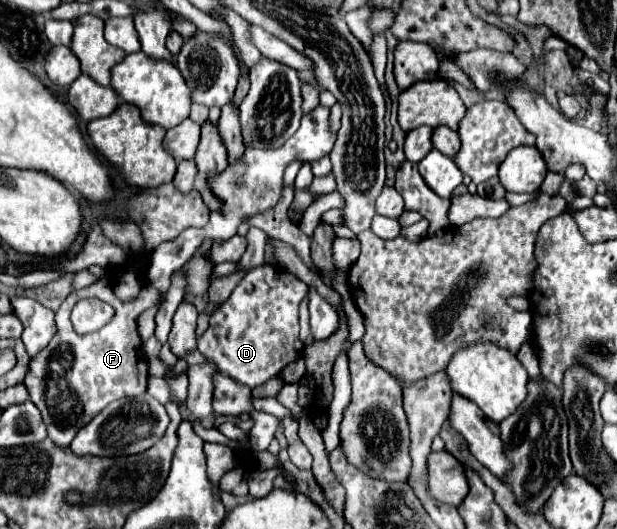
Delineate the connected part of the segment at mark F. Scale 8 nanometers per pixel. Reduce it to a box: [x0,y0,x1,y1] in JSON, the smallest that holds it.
[25,281,161,447]

